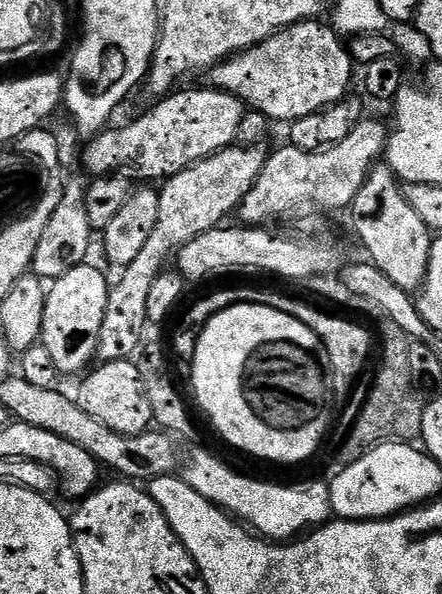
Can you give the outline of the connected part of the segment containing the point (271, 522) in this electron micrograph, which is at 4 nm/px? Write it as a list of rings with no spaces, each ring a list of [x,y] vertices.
[[[205,450],[199,451],[190,460],[189,467],[183,471],[183,477],[191,484],[191,488],[195,488],[195,492],[199,492],[199,496],[211,500],[269,540],[292,539],[297,536],[292,534],[320,527],[331,518],[329,487],[324,481],[313,482],[310,486],[276,486],[273,482],[260,482],[257,478],[248,478],[247,475],[224,466],[215,455],[208,454]]]

